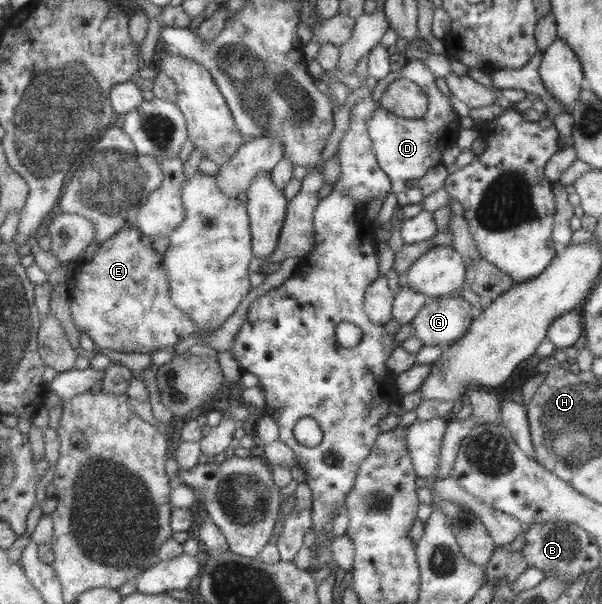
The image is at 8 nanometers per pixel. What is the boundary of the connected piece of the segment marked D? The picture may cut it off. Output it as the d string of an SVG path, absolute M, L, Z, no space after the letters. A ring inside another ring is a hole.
M406 60L400 71L390 71L385 77L378 80L376 86L370 91L376 108L371 118L365 122L370 137L373 153L375 154L379 169L386 173L390 181L390 191L395 194L398 205L419 204L424 198L421 188L416 182L423 174L435 164L440 163L443 149L456 145L456 137L460 131L460 117L449 105L447 96L439 92L433 82L433 72L425 67L421 60ZM395 79L409 79L418 85L427 98L427 111L420 119L404 119L385 111L378 101L387 89L387 85Z

